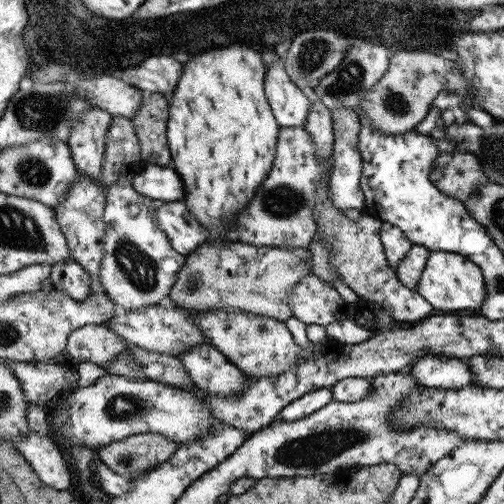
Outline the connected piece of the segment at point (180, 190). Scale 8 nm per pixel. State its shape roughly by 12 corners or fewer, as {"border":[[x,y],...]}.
{"border":[[142,165],[132,173],[138,193],[184,201],[184,181],[172,166]]}

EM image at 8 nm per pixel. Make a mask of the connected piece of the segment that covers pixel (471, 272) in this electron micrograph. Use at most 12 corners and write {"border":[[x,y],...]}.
{"border":[[431,251],[416,291],[436,313],[478,310],[482,269]]}

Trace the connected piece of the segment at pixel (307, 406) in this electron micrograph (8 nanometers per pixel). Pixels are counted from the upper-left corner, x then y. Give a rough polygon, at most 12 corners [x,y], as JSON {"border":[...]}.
{"border":[[322,387],[286,406],[277,420],[296,421],[335,402]]}

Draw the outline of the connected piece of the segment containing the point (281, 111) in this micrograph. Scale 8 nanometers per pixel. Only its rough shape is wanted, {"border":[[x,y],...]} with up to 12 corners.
{"border":[[274,58],[266,98],[280,127],[306,124],[313,98]]}

